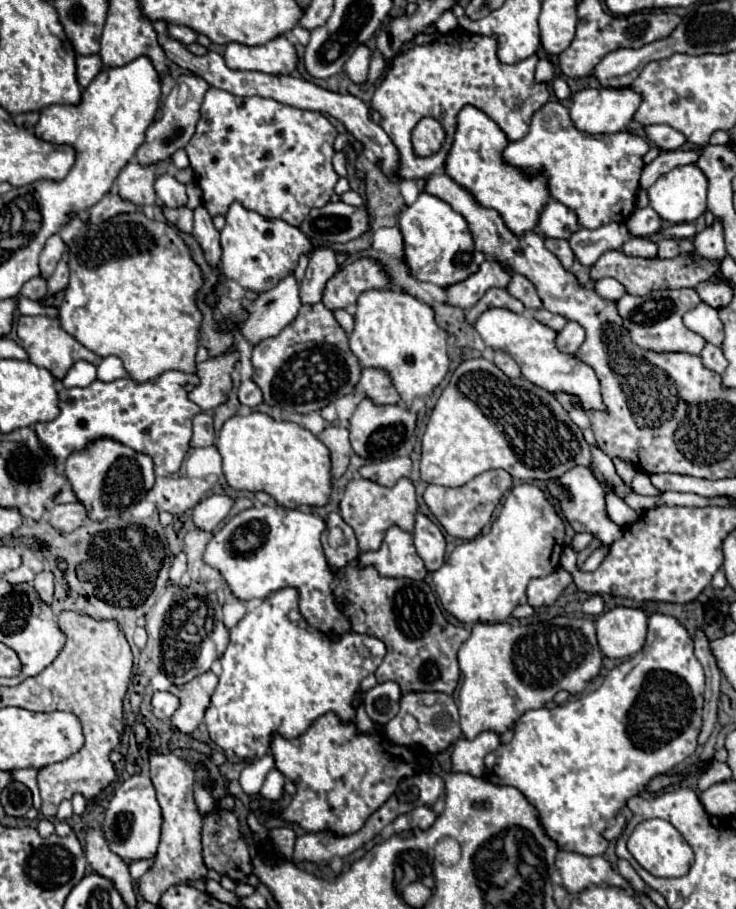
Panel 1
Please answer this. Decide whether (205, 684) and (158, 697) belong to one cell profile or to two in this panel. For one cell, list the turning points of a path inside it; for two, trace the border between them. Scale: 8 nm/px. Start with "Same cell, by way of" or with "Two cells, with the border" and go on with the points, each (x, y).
Two cells, with the border (169, 691), (171, 694), (174, 694), (179, 699), (179, 708), (175, 710), (175, 713), (171, 716), (170, 721)

